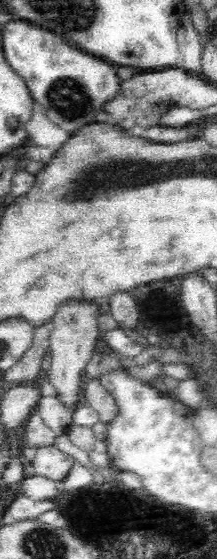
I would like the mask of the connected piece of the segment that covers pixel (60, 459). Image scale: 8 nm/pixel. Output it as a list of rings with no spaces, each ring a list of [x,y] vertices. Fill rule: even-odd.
[[[56,446],[37,449],[32,466],[37,476],[59,481],[65,480],[76,461]]]

